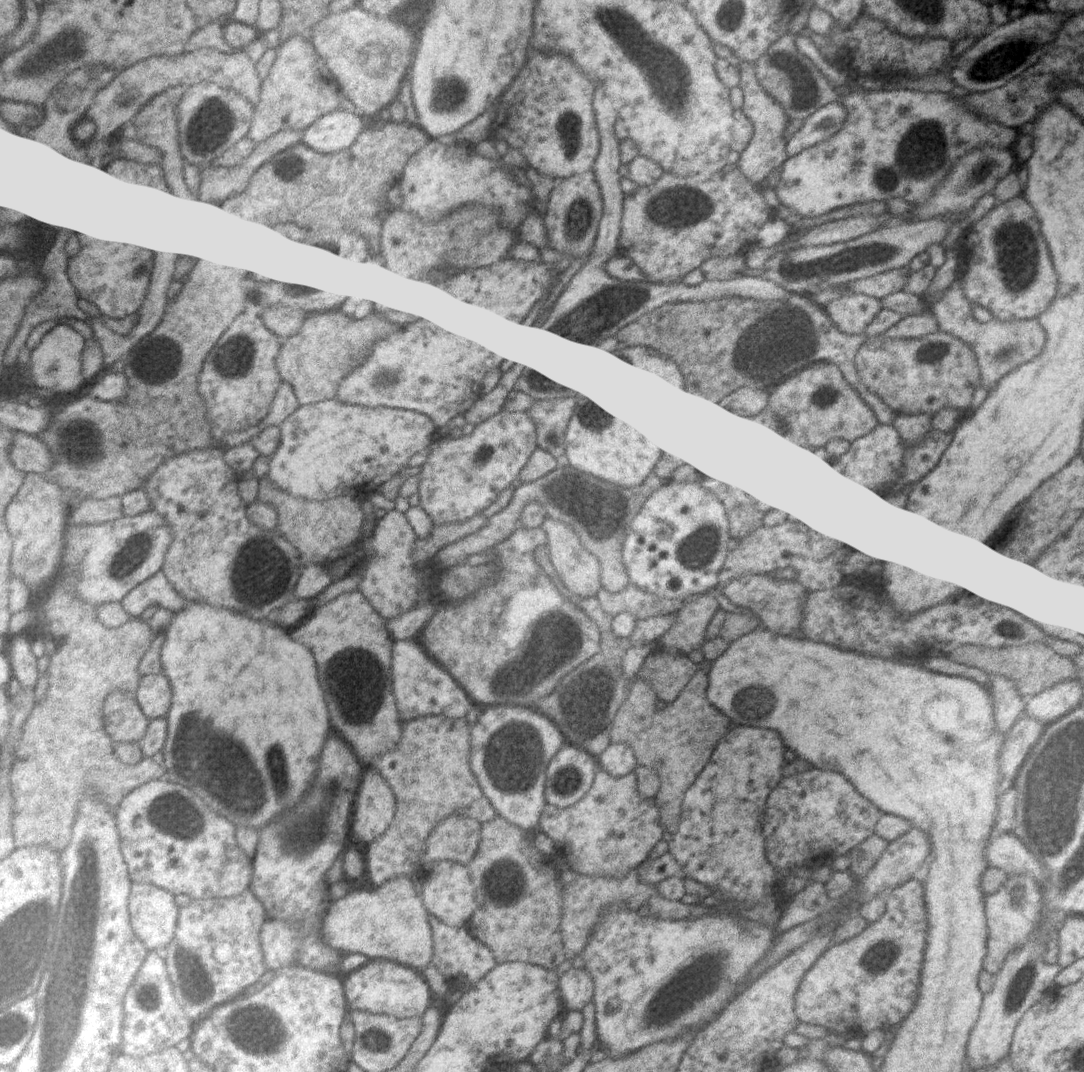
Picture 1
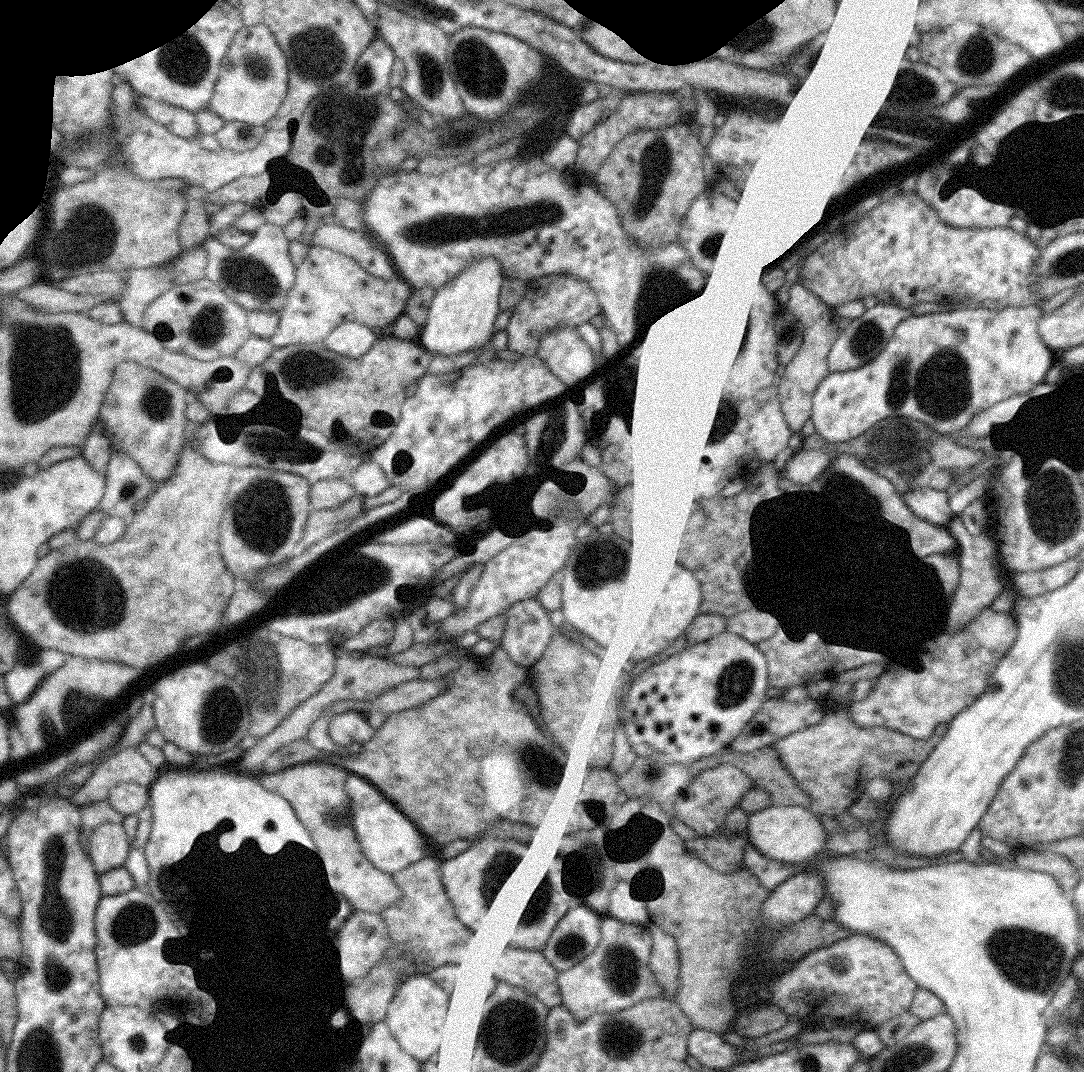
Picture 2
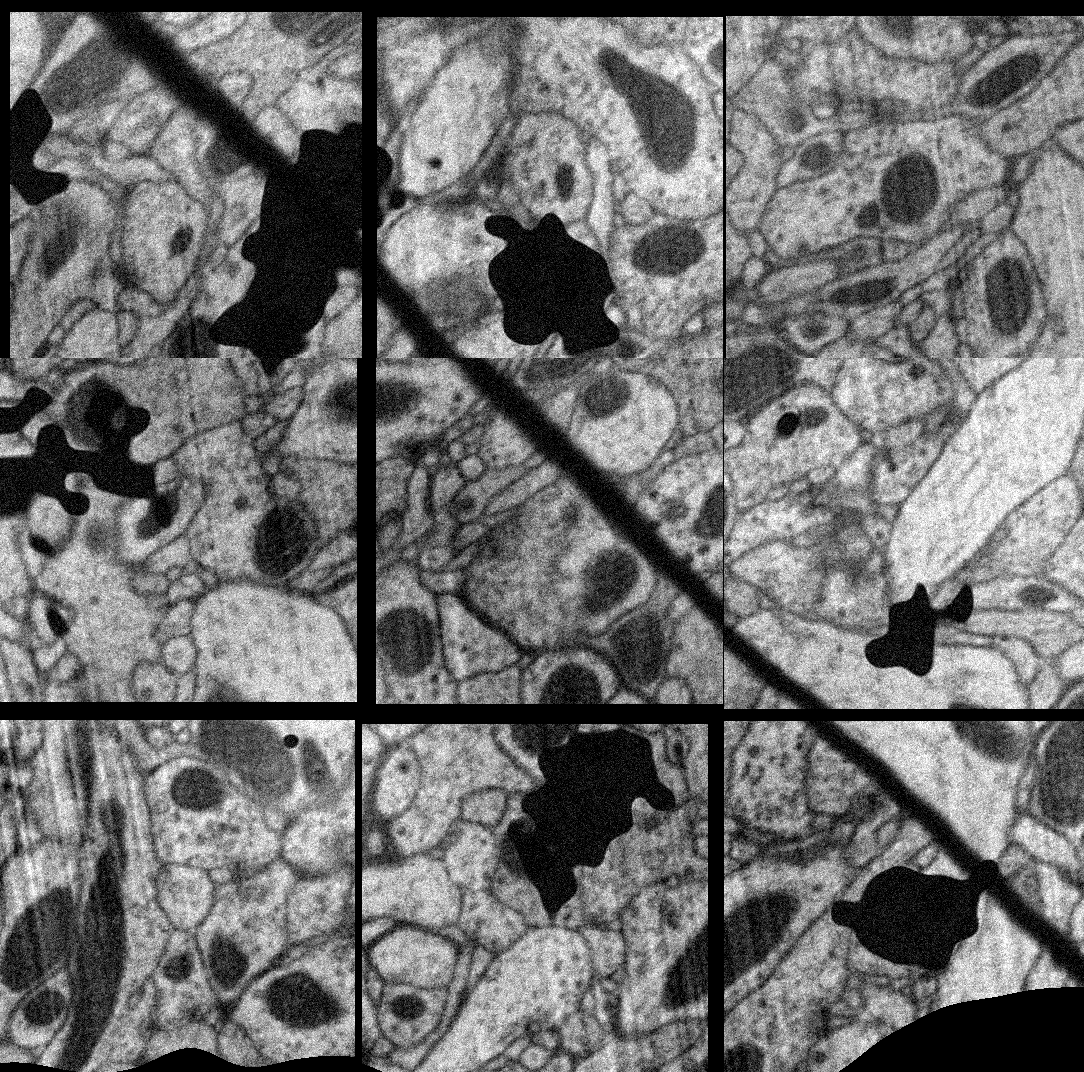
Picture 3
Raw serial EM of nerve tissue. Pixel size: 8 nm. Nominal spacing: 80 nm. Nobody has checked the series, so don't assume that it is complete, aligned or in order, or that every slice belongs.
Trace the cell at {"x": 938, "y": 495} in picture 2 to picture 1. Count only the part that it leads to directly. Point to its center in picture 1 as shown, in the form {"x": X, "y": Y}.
{"x": 883, "y": 285}

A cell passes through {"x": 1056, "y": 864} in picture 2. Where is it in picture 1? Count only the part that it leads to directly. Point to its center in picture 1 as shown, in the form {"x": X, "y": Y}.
{"x": 1009, "y": 706}

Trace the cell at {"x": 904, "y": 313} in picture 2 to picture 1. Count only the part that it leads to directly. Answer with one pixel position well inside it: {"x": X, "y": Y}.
{"x": 824, "y": 124}

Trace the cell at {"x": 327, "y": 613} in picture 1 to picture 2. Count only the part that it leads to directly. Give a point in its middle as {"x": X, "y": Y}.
{"x": 318, "y": 794}

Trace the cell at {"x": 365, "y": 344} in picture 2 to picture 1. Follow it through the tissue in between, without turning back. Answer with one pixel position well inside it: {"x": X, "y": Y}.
{"x": 337, "y": 132}

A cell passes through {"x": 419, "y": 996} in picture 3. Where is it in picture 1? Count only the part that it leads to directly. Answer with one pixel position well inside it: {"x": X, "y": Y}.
{"x": 381, "y": 1043}

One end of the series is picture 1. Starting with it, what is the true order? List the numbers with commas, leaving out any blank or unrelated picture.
1, 3, 2

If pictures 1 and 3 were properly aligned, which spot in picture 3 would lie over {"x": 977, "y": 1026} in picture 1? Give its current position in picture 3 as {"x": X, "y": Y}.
{"x": 1037, "y": 959}

